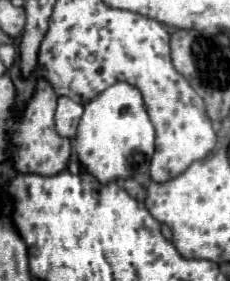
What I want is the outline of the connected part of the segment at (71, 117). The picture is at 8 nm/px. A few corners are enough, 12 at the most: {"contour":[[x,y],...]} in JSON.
{"contour":[[67,96],[57,98],[55,128],[73,138],[83,106]]}

